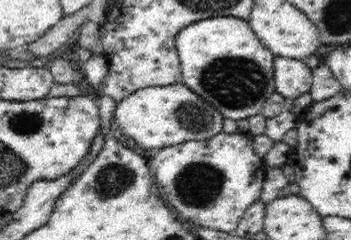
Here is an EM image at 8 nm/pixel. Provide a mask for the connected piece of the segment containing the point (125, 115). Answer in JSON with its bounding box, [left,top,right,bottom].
[114,83,223,153]

